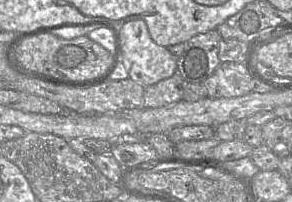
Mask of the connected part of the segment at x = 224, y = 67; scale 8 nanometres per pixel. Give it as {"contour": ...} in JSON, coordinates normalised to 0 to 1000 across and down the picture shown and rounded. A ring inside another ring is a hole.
{"contour":[[[757,312],[699,406],[716,485],[798,485],[870,455],[873,391],[832,312]]]}

